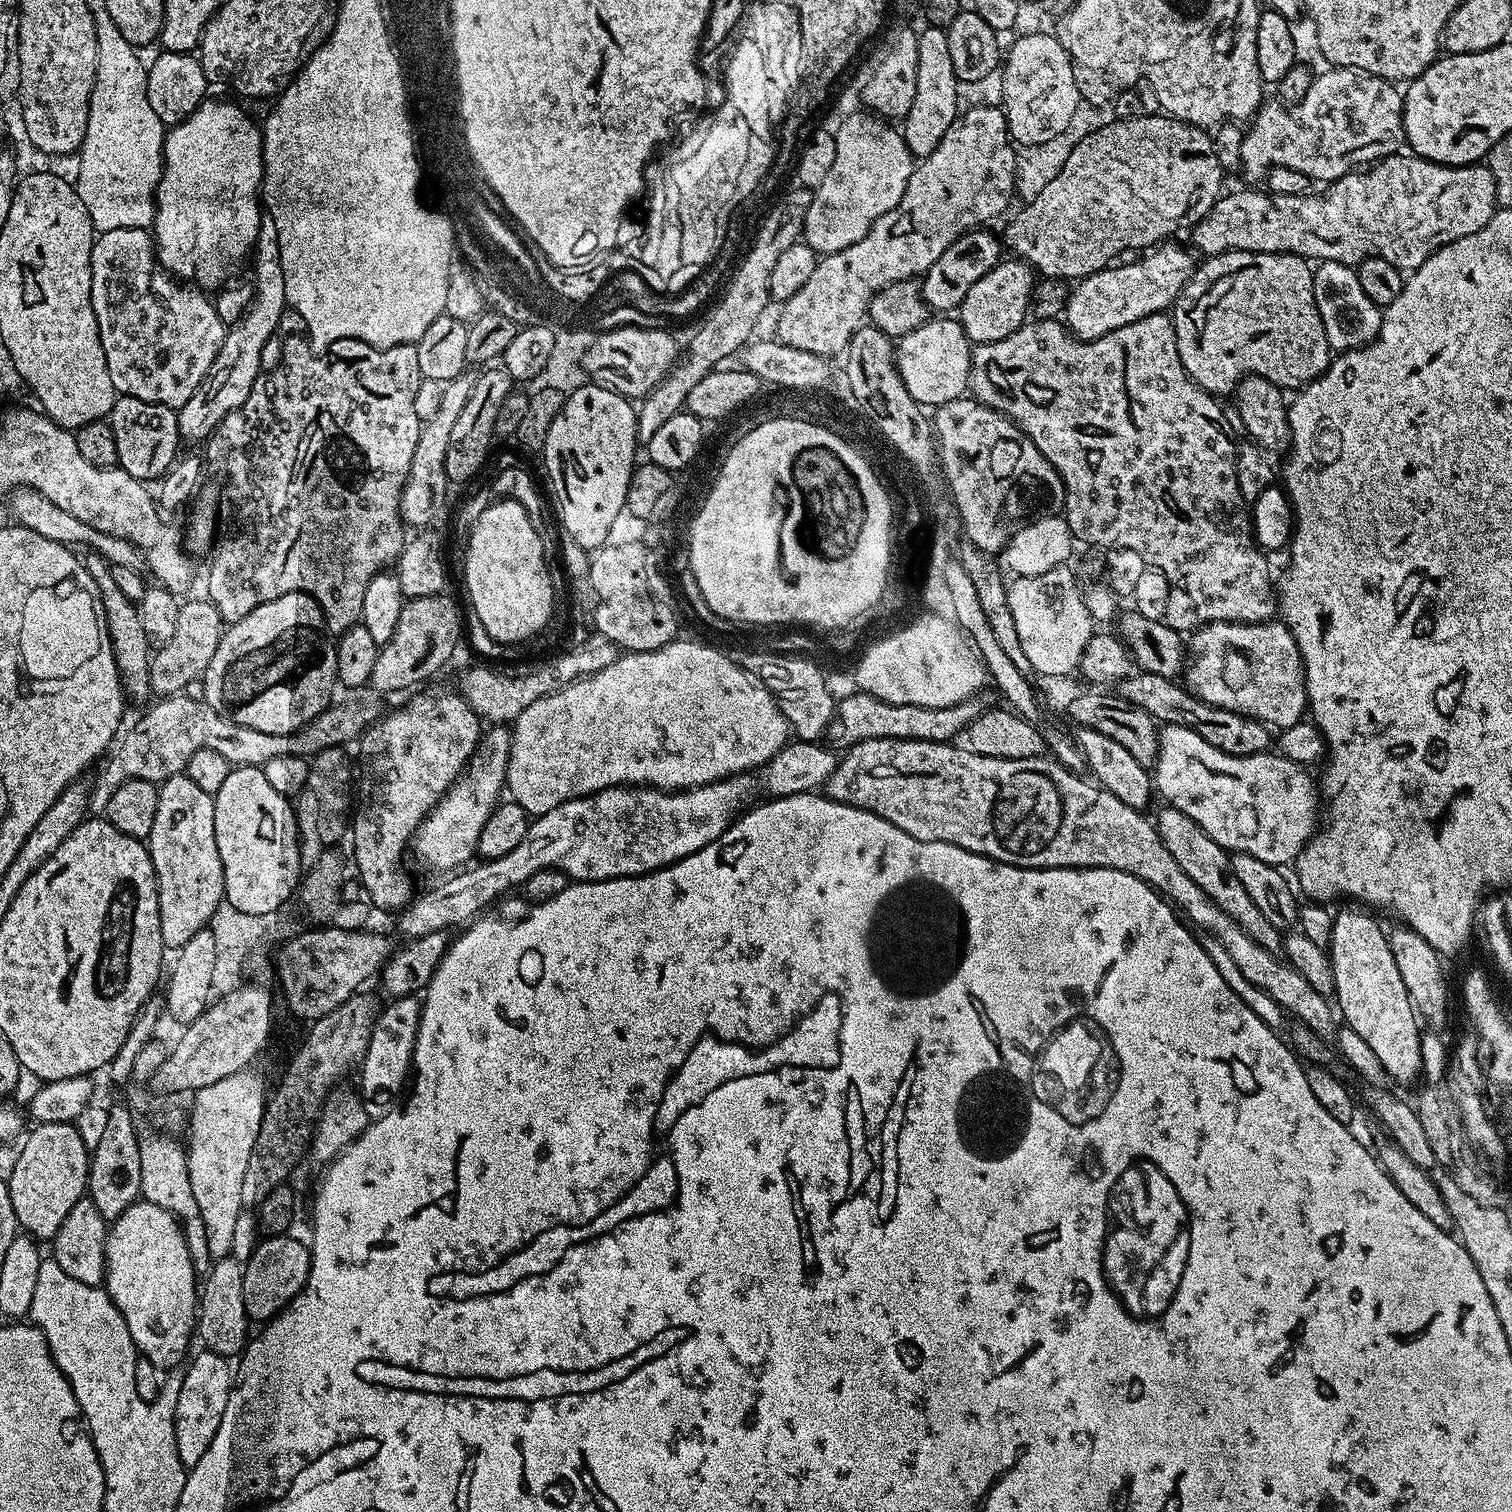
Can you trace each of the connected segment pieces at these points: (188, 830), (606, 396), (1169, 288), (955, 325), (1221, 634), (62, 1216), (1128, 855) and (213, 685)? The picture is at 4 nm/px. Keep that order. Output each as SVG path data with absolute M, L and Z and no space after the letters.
M187 774L170 777L159 789L158 811L146 843L158 886L162 942L165 949L177 950L212 924L212 915L225 903L224 875L214 838L214 797L190 782Z
M585 382L581 385L580 388L576 388L572 392L567 393L567 395L565 395L564 405L562 406L562 410L560 411L560 413L558 413L556 415L556 417L554 418L554 422L550 422L550 430L546 434L546 442L544 443L544 447L542 449L542 457L544 456L544 468L546 471L548 471L549 478L552 479L553 490L556 491L556 504L558 507L560 507L560 520L561 521L559 520L559 523L562 525L562 528L563 528L562 523L564 523L564 528L566 531L568 531L569 538L572 539L573 542L576 543L577 546L580 548L588 548L587 550L595 550L598 548L602 548L602 547L604 547L605 544L609 543L611 536L608 536L608 535L611 534L612 527L615 526L616 519L619 518L620 512L621 512L621 516L622 516L622 513L625 511L626 494L628 493L628 487L630 486L630 482L632 481L633 471L637 467L637 464L638 464L638 459L636 460L636 448L638 448L637 431L636 431L637 409L634 407L634 404L633 404L633 406L632 406L632 404L633 404L633 401L631 399L629 399L629 397L623 396L623 394L621 392L615 392L615 390L612 388L606 388L606 387L604 387L603 384L601 384L599 382Z
M1176 242L1153 247L1133 264L1117 263L1079 281L1069 291L1068 303L1062 313L1068 331L1080 340L1097 340L1122 326L1130 326L1130 322L1138 322L1138 318L1155 312L1167 313L1194 271L1193 253L1187 247L1184 249L1182 245L1172 243Z
M929 318L910 334L899 337L895 345L896 368L912 398L923 406L939 406L951 400L959 400L969 391L972 350L973 345L959 319Z
M1219 620L1195 629L1186 640L1186 667L1182 672L1184 688L1210 707L1224 708L1246 719L1258 720L1272 730L1283 730L1303 721L1309 711L1304 660L1300 657L1292 629L1287 623L1276 623L1239 624L1233 620Z
M72 1122L37 1123L33 1132L23 1137L24 1145L12 1164L12 1173L6 1177L17 1225L40 1242L51 1241L58 1226L66 1222L66 1214L74 1210L74 1202L85 1199L88 1191L90 1148L75 1127Z
M870 738L866 742L858 742L854 747L847 749L843 753L844 756L841 755L837 759L834 774L830 774L826 785L826 795L832 800L849 804L855 808L864 808L867 812L873 812L882 818L886 818L886 822L898 826L898 830L910 834L910 838L918 838L922 842L946 842L947 844L958 846L962 850L970 850L974 854L988 856L992 860L997 860L1003 864L1013 864L1019 868L1113 868L1114 870L1122 870L1126 874L1134 874L1139 880L1146 882L1151 888L1155 888L1161 896L1171 901L1195 929L1201 928L1199 930L1201 933L1216 938L1222 944L1223 949L1230 954L1231 958L1234 958L1235 965L1245 975L1245 978L1252 982L1254 986L1260 987L1262 991L1265 991L1274 1002L1280 1004L1285 1013L1288 1013L1291 1017L1292 1015L1297 1016L1297 1021L1301 1025L1307 1026L1314 1035L1320 1036L1321 1039L1327 1042L1335 1037L1338 1027L1338 1016L1330 1003L1329 997L1318 994L1318 990L1314 990L1314 986L1310 986L1310 982L1306 982L1306 978L1302 978L1302 974L1298 974L1298 970L1294 970L1291 964L1282 959L1277 953L1258 946L1258 942L1254 942L1254 938L1250 938L1250 934L1246 934L1246 930L1242 930L1242 926L1238 926L1238 922L1234 922L1234 918L1230 918L1230 914L1226 914L1226 910L1222 910L1222 906L1215 904L1202 890L1202 886L1198 886L1198 882L1194 882L1194 878L1190 878L1190 874L1186 874L1186 870L1182 870L1182 866L1178 866L1178 862L1174 862L1170 850L1166 850L1162 838L1156 832L1155 823L1149 817L1147 820L1143 811L1132 809L1096 782L1087 784L1086 781L1080 780L1084 778L1081 778L1070 769L1064 768L1059 761L1049 758L1047 755L1041 754L1036 757L1026 758L986 757L972 751L968 746L955 748L956 746L952 742L939 744L929 740L895 740L894 738Z
M287 592L282 598L274 598L246 614L238 622L227 625L220 635L218 650L210 658L203 674L204 703L220 716L238 722L238 726L250 726L250 730L262 730L262 734L290 734L329 707L332 687L337 687L336 646L324 623L324 611L313 596L305 592Z

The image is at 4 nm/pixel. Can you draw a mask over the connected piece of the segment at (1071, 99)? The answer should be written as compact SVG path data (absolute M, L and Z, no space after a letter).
M1032 32L1029 36L1018 37L1012 49L1009 52L1007 49L999 76L1008 134L1017 145L1050 142L1070 126L1070 118L1079 104L1080 91L1078 82L1074 82L1072 59L1055 35Z

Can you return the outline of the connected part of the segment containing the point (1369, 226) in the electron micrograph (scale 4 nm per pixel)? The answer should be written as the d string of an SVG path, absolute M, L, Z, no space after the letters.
M1397 154L1395 156L1386 156L1383 160L1377 160L1375 164L1365 167L1363 170L1353 170L1348 172L1342 178L1331 181L1327 185L1325 192L1320 192L1317 196L1305 194L1303 196L1291 196L1290 194L1278 194L1261 190L1261 192L1232 192L1221 195L1215 206L1209 210L1204 217L1191 229L1192 235L1191 247L1197 253L1201 252L1201 257L1207 258L1217 256L1223 252L1233 252L1234 250L1250 250L1251 252L1293 252L1296 256L1303 256L1309 262L1321 262L1329 260L1355 266L1361 264L1366 258L1386 258L1395 268L1401 270L1415 270L1430 258L1442 246L1454 242L1458 238L1466 238L1466 234L1474 234L1474 230L1482 230L1486 222L1490 222L1492 215L1498 210L1496 202L1496 183L1494 174L1488 169L1487 163L1477 162L1475 164L1435 164L1432 160L1423 160L1422 157L1415 154Z

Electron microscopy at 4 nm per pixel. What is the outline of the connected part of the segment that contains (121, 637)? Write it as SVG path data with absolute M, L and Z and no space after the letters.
M88 550L85 553L82 556L82 563L96 587L98 607L102 613L102 622L108 628L110 646L114 650L114 662L118 666L125 697L131 703L133 700L136 704L147 705L148 696L151 697L153 691L150 682L150 645L146 638L146 630L142 630L142 618L138 618L136 604L128 600L126 594L122 594L122 590L113 581L108 560L102 558L102 554L95 550Z

